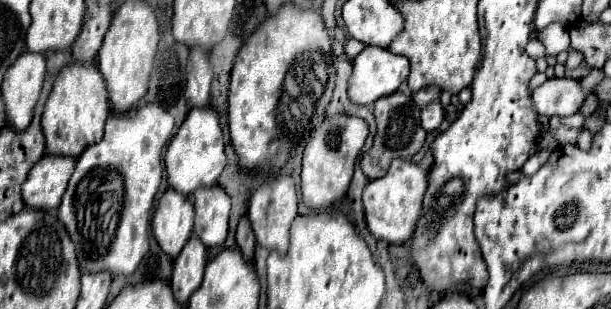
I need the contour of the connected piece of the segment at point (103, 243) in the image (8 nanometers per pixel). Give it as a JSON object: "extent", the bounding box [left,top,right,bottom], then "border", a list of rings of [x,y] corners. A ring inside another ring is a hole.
{"extent":[59,104,175,274],"border":[[[145,104],[141,108],[135,108],[131,112],[125,112],[125,114],[111,114],[105,122],[105,134],[103,134],[103,140],[99,144],[91,144],[89,148],[85,148],[85,152],[79,156],[77,160],[77,172],[73,174],[73,180],[69,180],[69,188],[63,196],[63,202],[59,206],[59,220],[65,224],[73,244],[75,244],[75,250],[77,250],[77,260],[79,260],[79,266],[83,272],[101,272],[101,270],[107,270],[111,274],[133,274],[137,264],[141,262],[141,258],[147,254],[149,250],[149,218],[151,218],[151,210],[153,210],[153,198],[157,194],[157,188],[159,188],[159,182],[161,182],[161,176],[163,176],[163,146],[167,146],[167,142],[171,140],[173,136],[173,130],[175,130],[175,120],[173,116],[169,116],[169,112],[165,112],[161,106],[157,104]]]}

